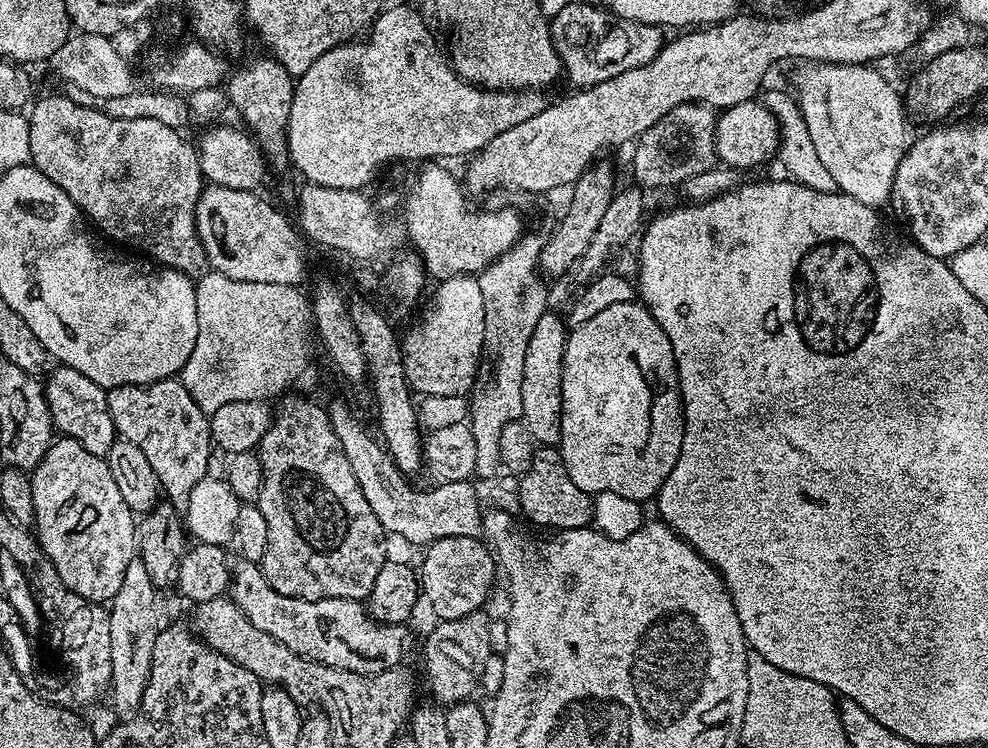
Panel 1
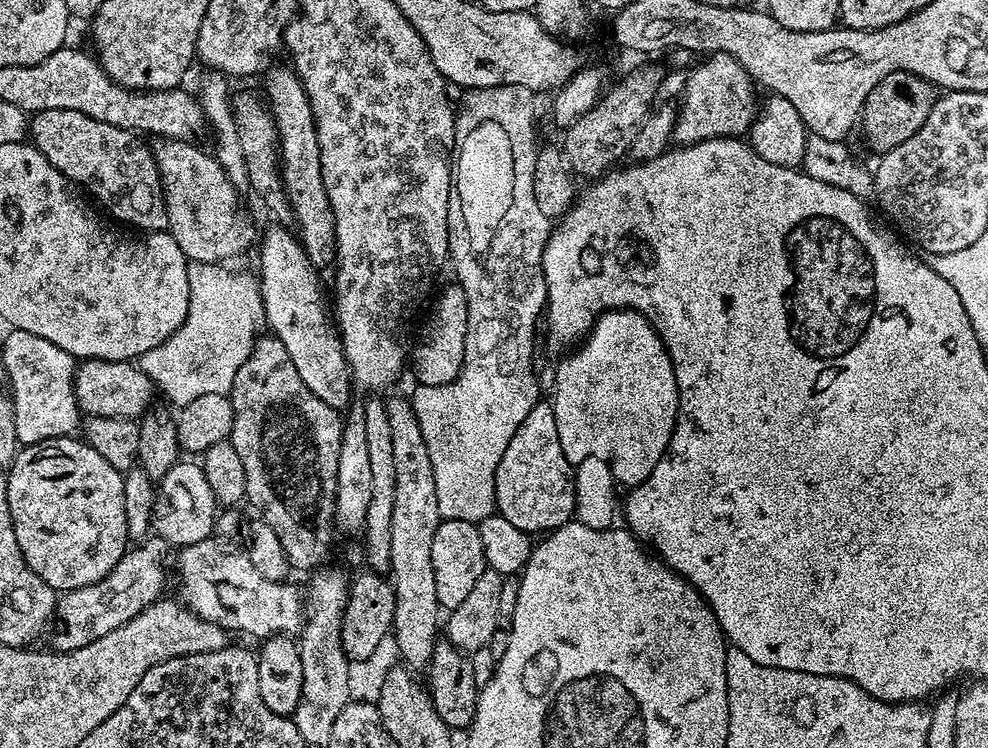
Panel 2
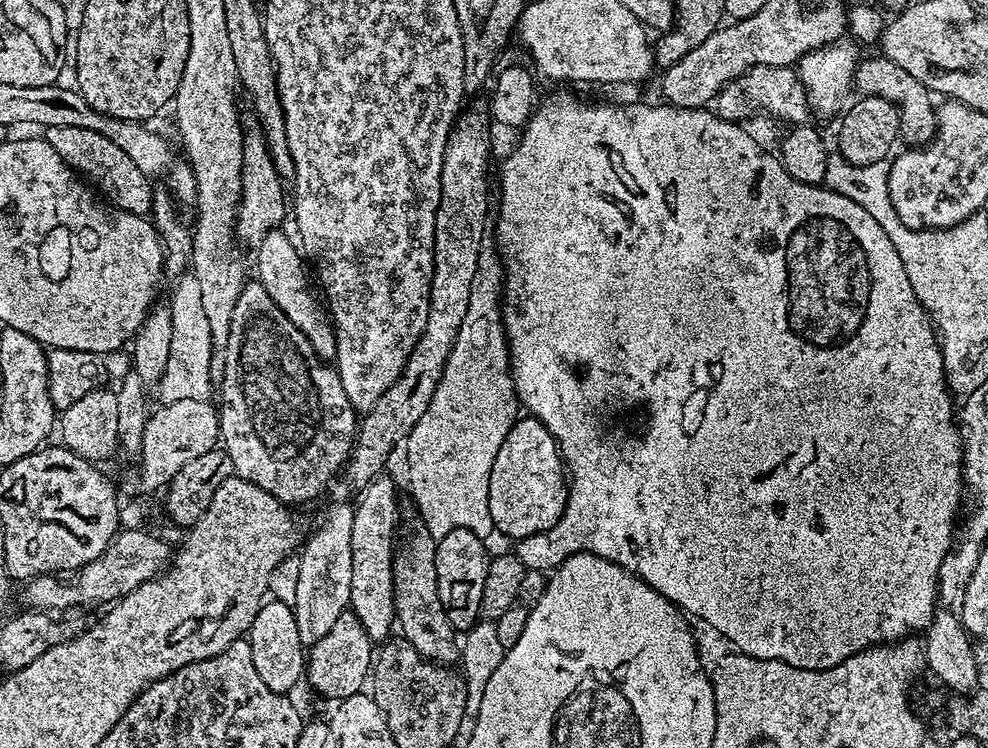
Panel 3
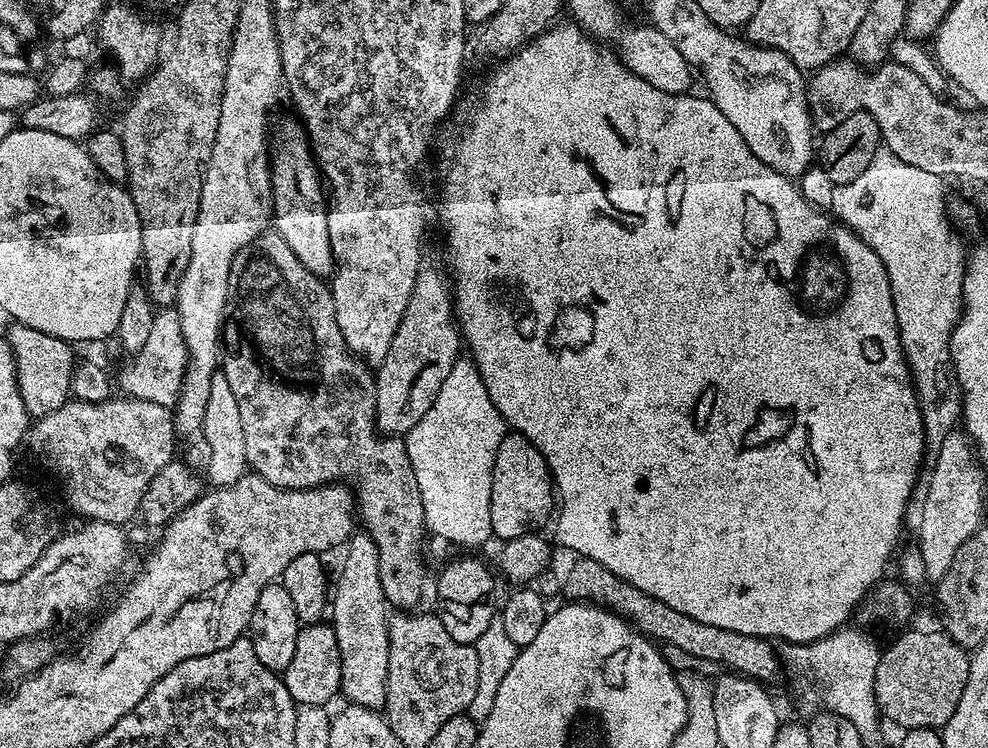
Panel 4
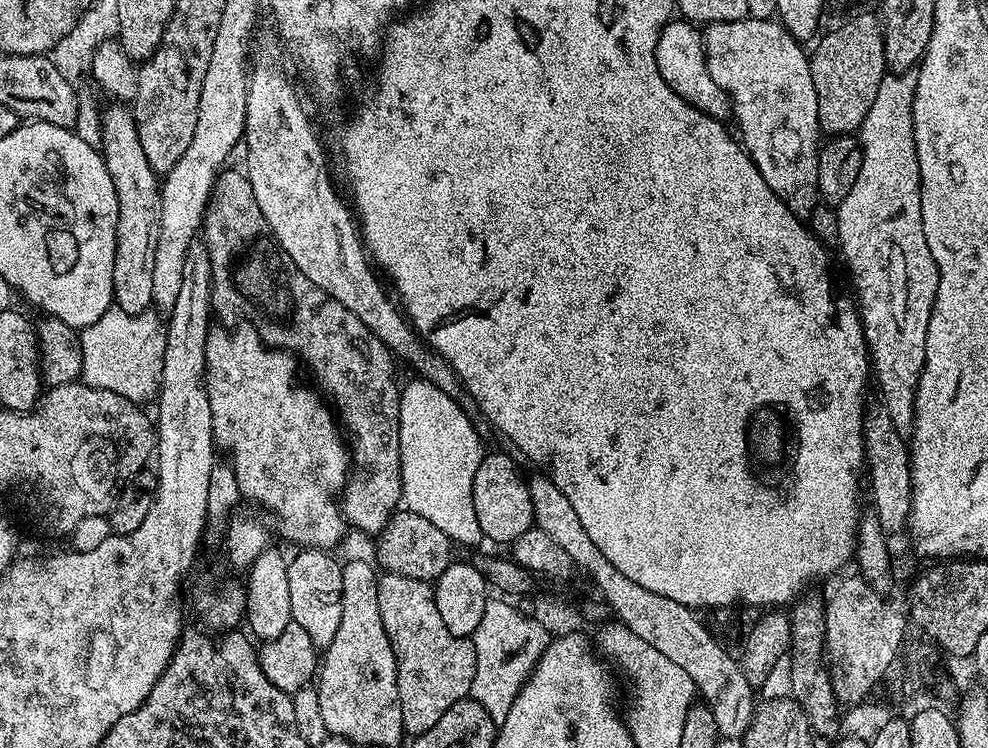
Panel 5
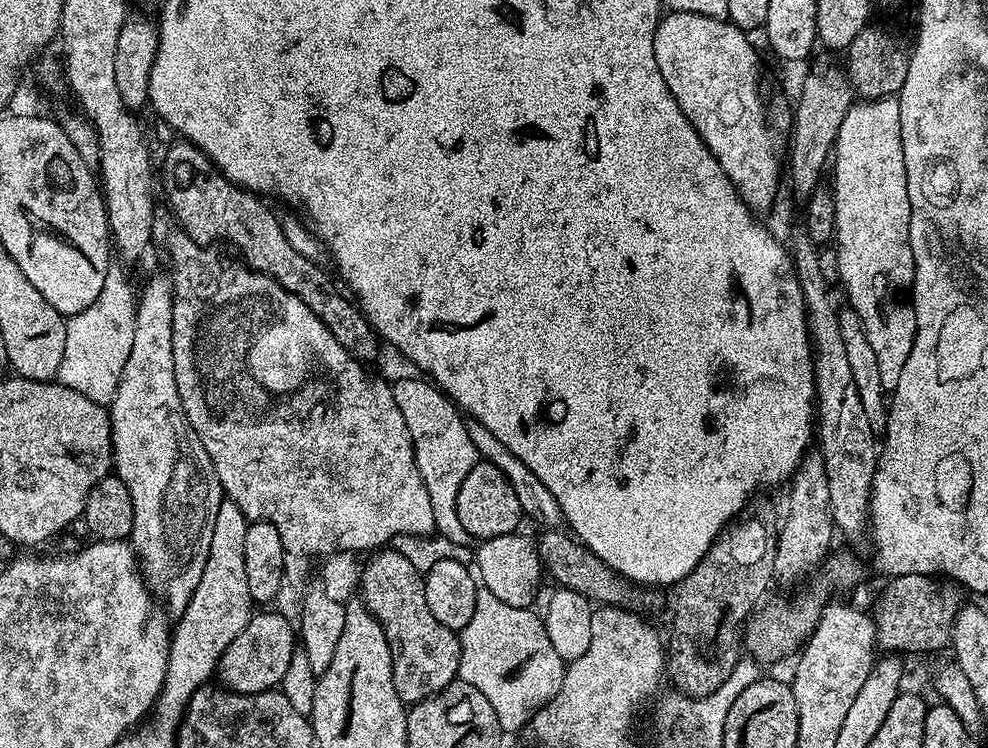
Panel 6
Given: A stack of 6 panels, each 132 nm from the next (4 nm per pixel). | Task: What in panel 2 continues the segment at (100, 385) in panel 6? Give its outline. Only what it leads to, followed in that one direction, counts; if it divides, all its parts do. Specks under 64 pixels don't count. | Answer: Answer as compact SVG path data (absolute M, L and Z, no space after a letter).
M191 261L188 266L188 281L190 282L190 306L188 317L182 326L164 344L139 357L139 367L153 382L157 389L164 391L169 405L183 406L202 398L204 394L222 394L228 396L234 386L234 378L238 370L246 362L252 352L252 345L258 339L260 326L264 317L261 287L255 279L240 274L227 272L227 267L219 264Z

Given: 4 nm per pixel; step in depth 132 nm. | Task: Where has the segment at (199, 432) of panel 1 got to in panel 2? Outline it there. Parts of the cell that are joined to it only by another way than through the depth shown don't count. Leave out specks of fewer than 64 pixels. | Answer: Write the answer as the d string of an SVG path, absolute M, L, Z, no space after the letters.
M84 360L77 367L74 394L85 417L139 421L153 407L154 385L143 368L127 360Z

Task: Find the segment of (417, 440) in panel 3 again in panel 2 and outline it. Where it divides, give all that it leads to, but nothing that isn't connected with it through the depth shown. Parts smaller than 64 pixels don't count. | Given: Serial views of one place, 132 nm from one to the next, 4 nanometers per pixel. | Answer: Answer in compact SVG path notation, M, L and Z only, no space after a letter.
M473 123L468 137L461 139L458 144L460 153L454 156L454 208L460 211L460 224L456 222L448 225L448 255L451 263L456 263L455 283L465 291L467 305L469 306L469 320L466 324L465 356L461 364L460 373L449 383L444 385L424 385L417 387L417 392L410 396L412 409L418 418L418 426L422 430L422 438L426 442L426 450L430 450L430 466L434 466L434 486L438 490L438 510L445 520L465 520L474 525L479 525L481 520L496 512L496 491L494 490L494 478L498 470L498 462L502 462L502 454L506 454L506 446L510 446L510 438L522 426L526 414L536 403L540 388L536 385L536 372L532 369L532 355L536 352L536 323L541 323L542 313L548 302L548 283L544 277L544 251L548 245L550 235L550 220L542 214L538 207L534 192L534 184L528 184L528 160L524 160L524 144L516 144L516 136L508 136L504 127L496 123Z

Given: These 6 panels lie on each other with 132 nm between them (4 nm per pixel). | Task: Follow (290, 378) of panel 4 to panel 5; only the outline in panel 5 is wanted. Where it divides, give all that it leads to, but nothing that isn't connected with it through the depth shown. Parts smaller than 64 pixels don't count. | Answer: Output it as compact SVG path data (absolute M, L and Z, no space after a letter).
M221 171L216 178L214 195L204 214L202 223L202 244L208 249L212 263L212 302L217 309L233 308L241 312L243 319L251 323L265 344L287 350L304 360L316 375L315 383L334 405L338 420L346 429L350 440L350 456L360 469L349 475L344 488L344 500L339 501L345 521L370 538L376 538L394 512L401 507L404 495L402 484L402 458L398 436L398 410L400 409L400 388L392 379L397 365L390 349L357 316L350 314L342 302L338 302L326 290L314 286L298 266L280 249L266 222L266 214L258 207L254 198L254 186L243 171Z

